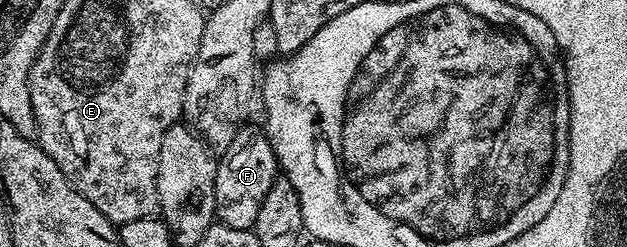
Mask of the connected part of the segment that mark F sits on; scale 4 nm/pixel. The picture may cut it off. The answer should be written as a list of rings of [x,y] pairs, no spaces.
[[[241,127],[234,142],[223,149],[216,165],[216,220],[235,228],[252,228],[258,218],[258,210],[262,210],[262,202],[266,202],[266,194],[270,194],[270,186],[277,178],[276,155],[267,135],[261,129],[259,132],[256,128]]]

